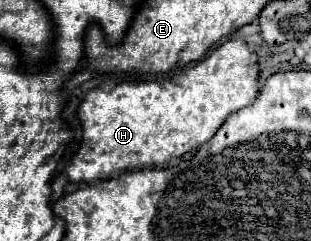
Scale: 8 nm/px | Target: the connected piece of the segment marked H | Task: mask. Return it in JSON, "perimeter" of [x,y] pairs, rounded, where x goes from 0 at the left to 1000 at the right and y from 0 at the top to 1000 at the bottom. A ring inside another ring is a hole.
{"perimeter":[[[743,162],[743,170],[717,178],[717,187],[704,187],[691,212],[678,212],[678,220],[672,220],[653,253],[640,253],[640,261],[614,270],[614,278],[608,278],[608,295],[569,303],[556,328],[402,336],[402,344],[376,353],[363,378],[293,378],[293,386],[273,402],[273,419],[260,427],[260,444],[254,444],[254,494],[260,494],[260,510],[267,510],[267,593],[260,593],[254,627],[235,643],[228,676],[209,693],[215,734],[222,734],[228,751],[241,751],[241,759],[254,759],[254,751],[273,751],[273,759],[293,759],[293,751],[331,751],[331,743],[376,734],[376,726],[389,726],[389,718],[402,718],[402,710],[447,701],[447,693],[531,693],[531,685],[543,676],[543,660],[550,660],[550,651],[582,651],[582,643],[588,643],[588,635],[601,635],[601,627],[640,618],[653,593],[666,593],[666,585],[691,560],[691,544],[717,519],[717,502],[723,502],[743,469],[756,469],[756,461],[768,461],[768,452],[801,444],[801,436],[814,436],[814,427],[820,427],[820,411],[826,411],[826,394],[833,394],[833,361],[826,361],[833,311],[839,311],[839,295],[833,295],[826,220],[820,220],[820,212],[807,212],[807,203],[794,195],[794,178],[788,178],[788,170],[775,170],[775,162]]]}

